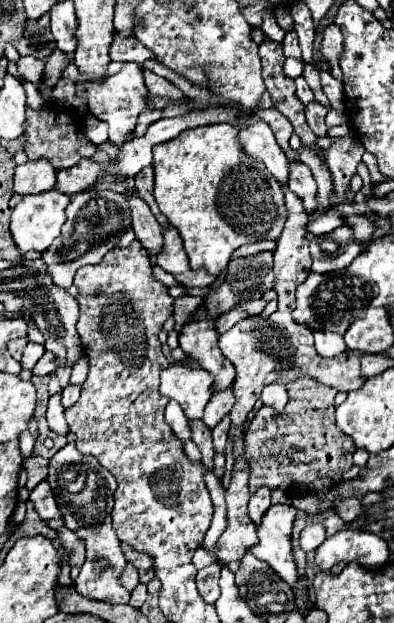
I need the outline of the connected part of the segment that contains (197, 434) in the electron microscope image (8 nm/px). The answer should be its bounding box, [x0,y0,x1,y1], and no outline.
[189,421,213,471]

